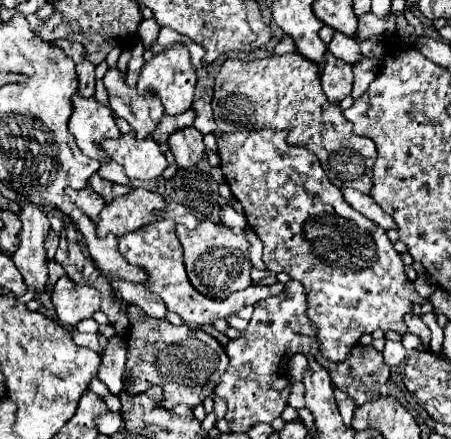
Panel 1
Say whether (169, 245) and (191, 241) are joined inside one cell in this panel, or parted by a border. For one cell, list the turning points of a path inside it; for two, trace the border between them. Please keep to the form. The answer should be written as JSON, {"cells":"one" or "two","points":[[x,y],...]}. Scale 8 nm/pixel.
{"cells":"two","points":[[176,227],[178,239],[184,248],[184,263],[188,279],[200,293],[214,299],[225,299],[230,293],[241,291],[254,284]]}

